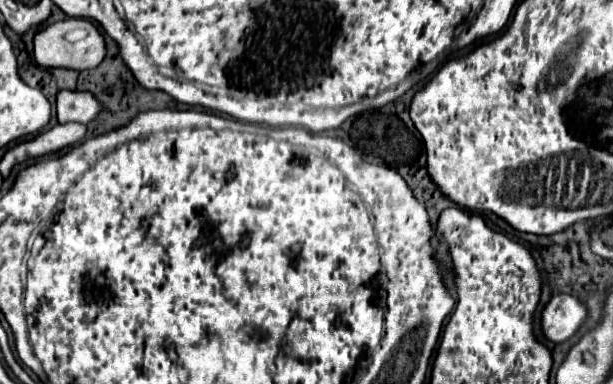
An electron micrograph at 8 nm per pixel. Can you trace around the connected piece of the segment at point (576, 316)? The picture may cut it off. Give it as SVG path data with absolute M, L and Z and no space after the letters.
M569 294L553 296L541 310L541 332L547 340L559 344L571 338L585 320L585 306Z

